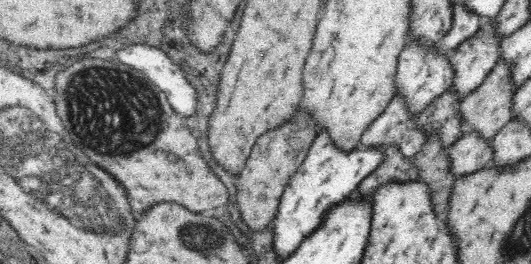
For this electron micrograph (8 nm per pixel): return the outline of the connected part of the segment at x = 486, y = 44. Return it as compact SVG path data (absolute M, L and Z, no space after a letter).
M485 18L485 20L481 22L481 30L479 30L475 36L471 36L469 40L463 40L463 42L459 44L459 48L453 50L453 54L451 54L451 64L453 64L453 68L455 68L453 88L455 88L455 92L459 94L459 100L463 100L465 96L469 96L469 94L485 80L485 76L491 72L491 68L501 60L503 40L505 40L505 38L501 38L501 36L497 34L497 22L495 22L495 18L493 18L493 20Z

